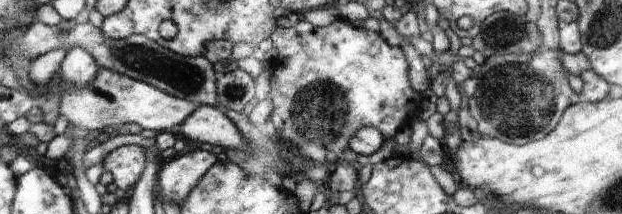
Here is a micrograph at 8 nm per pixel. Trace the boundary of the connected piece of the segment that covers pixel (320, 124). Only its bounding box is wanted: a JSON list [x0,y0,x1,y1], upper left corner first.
[269,18,428,170]

